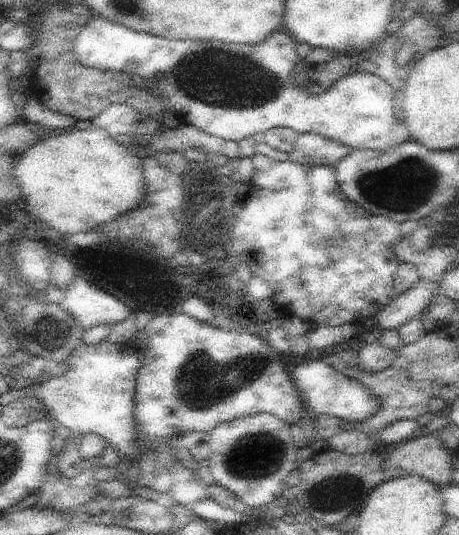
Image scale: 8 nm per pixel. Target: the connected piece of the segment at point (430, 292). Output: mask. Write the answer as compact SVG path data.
M420 280L414 288L410 288L402 296L394 298L390 304L382 306L374 314L376 328L380 328L380 330L396 330L398 332L398 328L404 326L406 322L420 320L422 312L428 310L430 302L434 300L432 296L436 294L436 290L440 290L440 286Z

